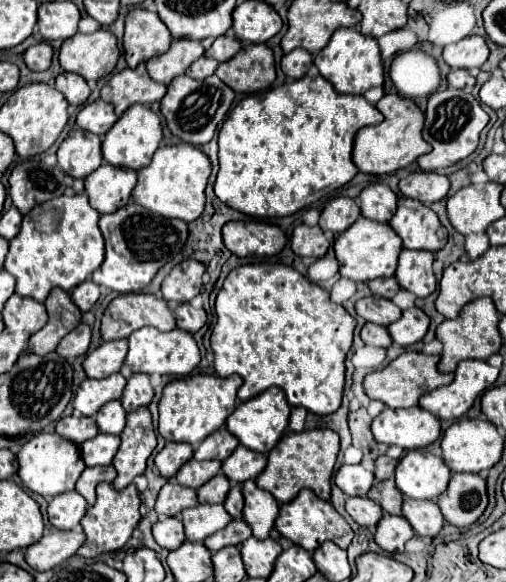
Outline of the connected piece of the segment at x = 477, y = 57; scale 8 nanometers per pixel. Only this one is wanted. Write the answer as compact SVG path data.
M469 35L453 45L447 45L443 59L451 69L481 67L489 57L489 47L481 35Z

